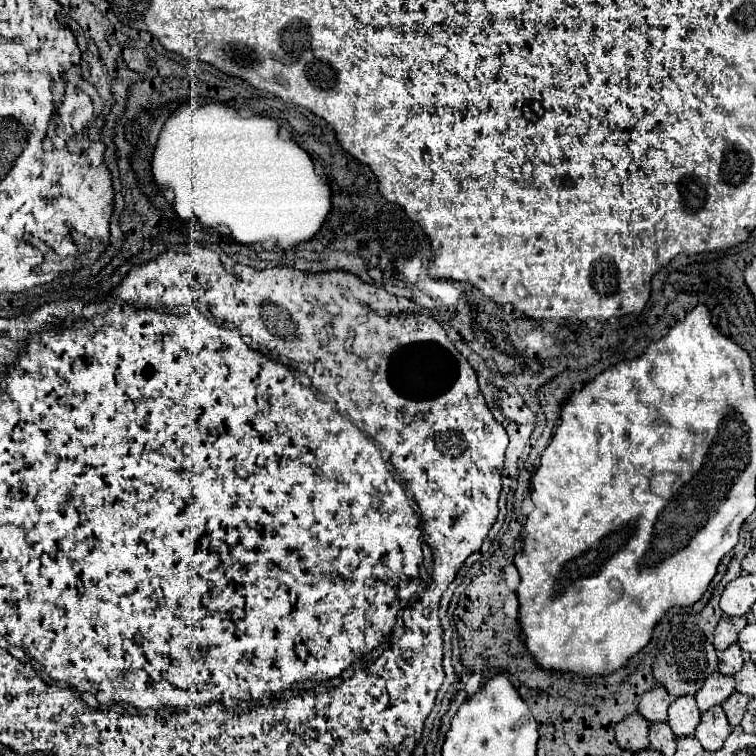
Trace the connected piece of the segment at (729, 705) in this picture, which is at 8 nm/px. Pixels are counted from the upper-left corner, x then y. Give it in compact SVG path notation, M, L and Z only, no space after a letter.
M733 693L729 699L725 699L723 703L723 709L727 713L727 719L729 719L729 725L731 727L737 727L743 719L743 713L745 713L745 707L749 703L749 697L743 695L743 693Z

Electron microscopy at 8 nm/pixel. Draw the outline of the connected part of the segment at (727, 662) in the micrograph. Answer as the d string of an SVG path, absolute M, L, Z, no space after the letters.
M731 645L725 651L719 651L719 673L735 675L743 667L743 651L739 645Z

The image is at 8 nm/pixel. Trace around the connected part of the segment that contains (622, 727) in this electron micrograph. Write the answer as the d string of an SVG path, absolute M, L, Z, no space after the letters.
M631 713L619 721L615 725L615 733L621 749L637 751L649 747L649 723L639 713Z

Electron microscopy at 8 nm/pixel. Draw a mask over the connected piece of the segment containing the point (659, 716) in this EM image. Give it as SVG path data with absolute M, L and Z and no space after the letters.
M657 685L641 695L639 713L651 723L653 721L667 721L667 709L669 709L671 701L673 701L673 697L665 691L665 687Z

